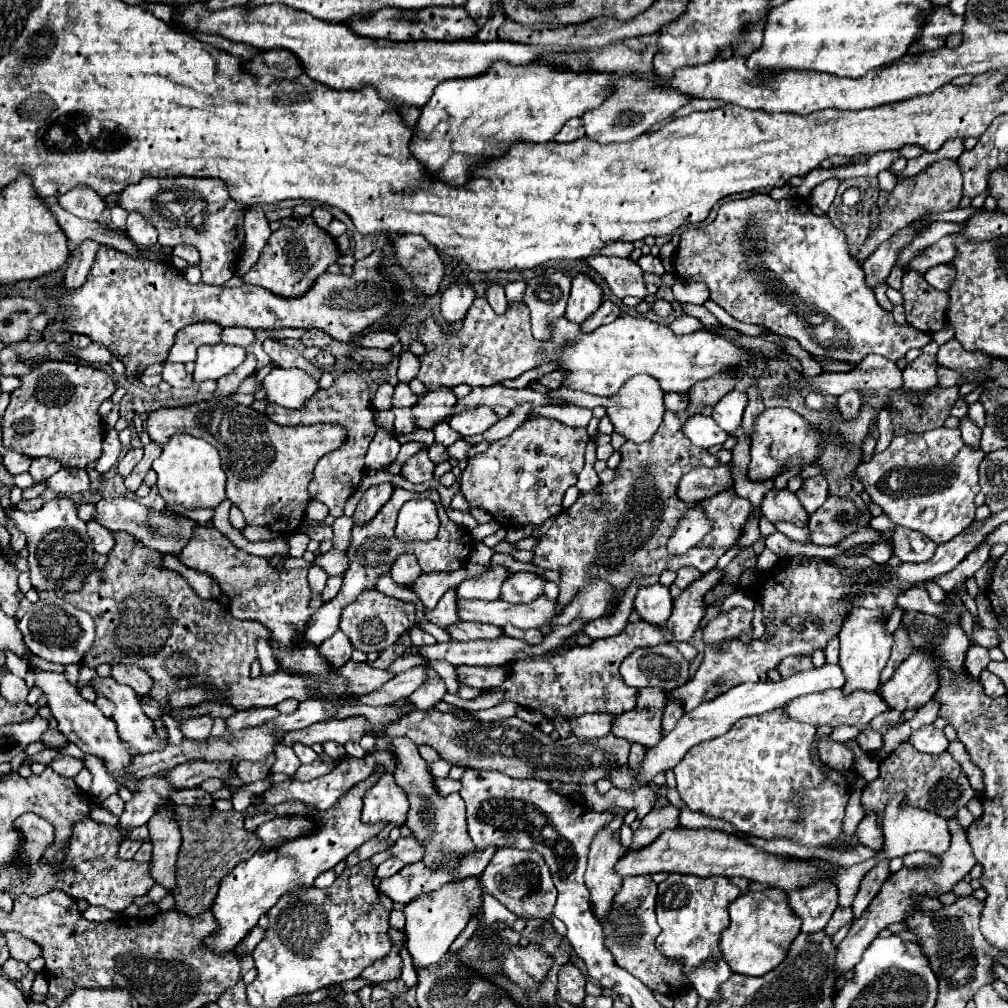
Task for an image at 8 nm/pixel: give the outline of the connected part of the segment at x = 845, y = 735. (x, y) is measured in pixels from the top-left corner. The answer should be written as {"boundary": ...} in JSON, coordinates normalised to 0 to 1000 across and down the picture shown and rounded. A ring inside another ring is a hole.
{"boundary":[[[831,720],[829,724],[825,724],[823,730],[829,736],[841,736],[841,734],[847,734],[851,728],[853,728],[851,720]]]}

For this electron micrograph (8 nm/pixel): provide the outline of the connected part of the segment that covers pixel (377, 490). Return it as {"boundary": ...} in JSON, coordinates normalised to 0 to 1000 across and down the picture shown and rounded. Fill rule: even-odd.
{"boundary":[[[375,480],[375,482],[369,482],[361,488],[353,508],[351,508],[351,518],[353,520],[361,520],[361,518],[367,518],[369,512],[385,498],[385,494],[389,492],[389,486],[391,482],[389,480]]]}

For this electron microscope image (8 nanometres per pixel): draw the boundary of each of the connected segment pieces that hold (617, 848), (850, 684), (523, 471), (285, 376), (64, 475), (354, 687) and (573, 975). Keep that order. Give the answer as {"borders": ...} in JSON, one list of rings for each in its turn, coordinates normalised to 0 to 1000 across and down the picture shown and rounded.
{"borders":[[[[609,808],[605,817],[591,827],[585,839],[581,879],[585,883],[587,903],[593,911],[603,911],[607,893],[617,877],[617,871],[609,867],[609,857],[621,847],[621,841],[615,835],[617,817],[619,810]]],[[[845,605],[833,625],[833,661],[839,669],[839,687],[869,685],[873,681],[873,667],[883,653],[885,629],[879,627],[879,613],[873,605]]],[[[526,415],[520,423],[512,425],[504,435],[488,438],[482,448],[464,454],[464,462],[458,468],[458,490],[462,492],[464,500],[472,500],[486,508],[500,524],[512,524],[520,520],[530,520],[536,524],[544,514],[552,514],[558,508],[558,494],[560,488],[571,480],[573,470],[579,464],[579,444],[585,437],[581,425],[565,425],[548,415]]],[[[270,365],[262,375],[264,395],[282,405],[298,405],[315,387],[315,379],[296,365]]],[[[60,464],[54,472],[46,476],[48,486],[58,490],[71,490],[71,488],[83,488],[89,486],[89,476],[85,466],[75,464]]],[[[343,657],[339,663],[335,663],[335,669],[343,675],[345,690],[355,690],[355,688],[365,688],[375,685],[381,677],[385,677],[389,671],[385,665],[373,665],[365,659],[357,657]]],[[[567,954],[560,956],[554,964],[554,984],[562,994],[565,994],[569,998],[575,998],[579,994],[581,970],[575,964],[575,960],[569,958]]]]}

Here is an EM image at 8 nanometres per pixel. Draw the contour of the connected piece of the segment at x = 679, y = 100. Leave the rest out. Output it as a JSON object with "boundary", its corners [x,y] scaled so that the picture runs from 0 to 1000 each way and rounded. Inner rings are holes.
{"boundary":[[[613,77],[611,85],[607,85],[605,95],[593,105],[583,109],[583,113],[577,113],[581,135],[595,143],[605,141],[623,141],[631,135],[645,131],[667,117],[667,113],[683,103],[685,97],[673,93],[671,89],[653,87],[651,83],[643,79],[627,79],[627,77]]]}

